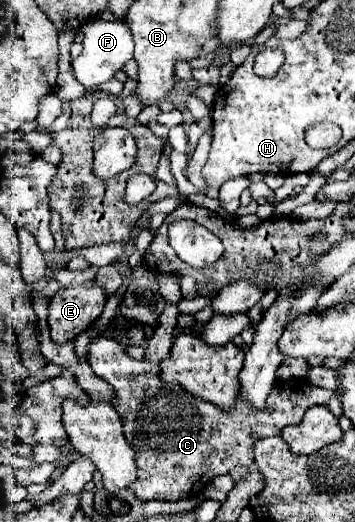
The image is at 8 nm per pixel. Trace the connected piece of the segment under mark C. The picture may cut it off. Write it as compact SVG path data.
M95 337L89 345L89 365L93 373L101 379L105 379L113 387L113 405L123 421L123 433L127 443L135 451L135 461L139 469L139 477L129 489L133 495L141 501L179 501L189 499L197 495L201 489L205 489L217 475L223 475L223 465L205 465L205 461L213 455L223 455L223 451L229 449L233 441L259 441L263 437L281 435L283 427L301 423L301 417L311 405L325 405L333 391L309 385L307 379L295 379L295 381L277 381L273 387L273 393L267 397L265 409L253 409L249 401L245 401L245 395L239 393L235 405L231 409L221 409L205 399L199 399L185 391L177 383L163 383L159 367L151 362L133 359L127 355L125 347L121 347L117 341L109 337Z

